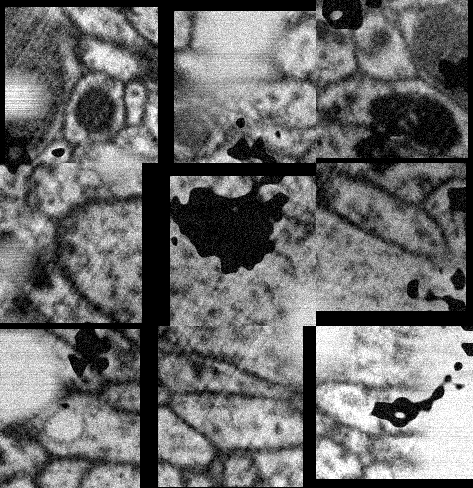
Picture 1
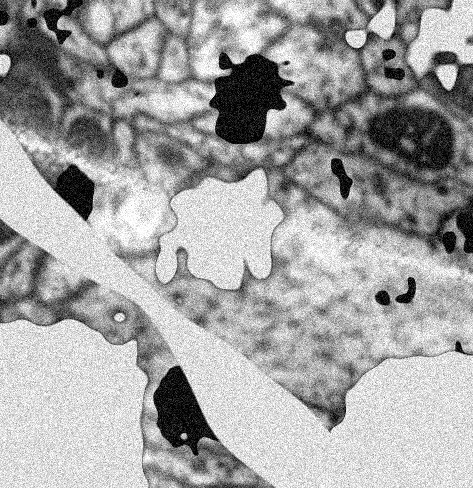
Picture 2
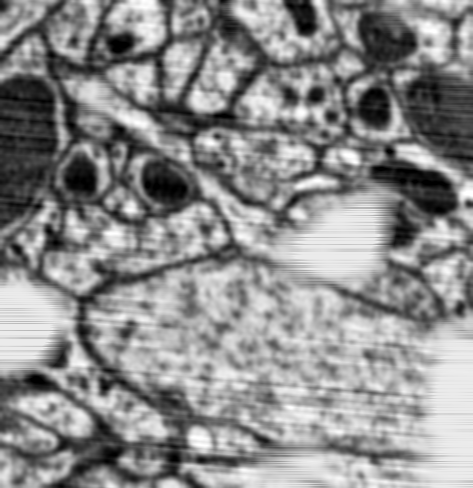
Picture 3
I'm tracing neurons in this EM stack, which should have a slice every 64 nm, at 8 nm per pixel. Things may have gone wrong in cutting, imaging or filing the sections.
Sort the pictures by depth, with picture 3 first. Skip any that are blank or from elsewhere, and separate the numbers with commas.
3, 1, 2

